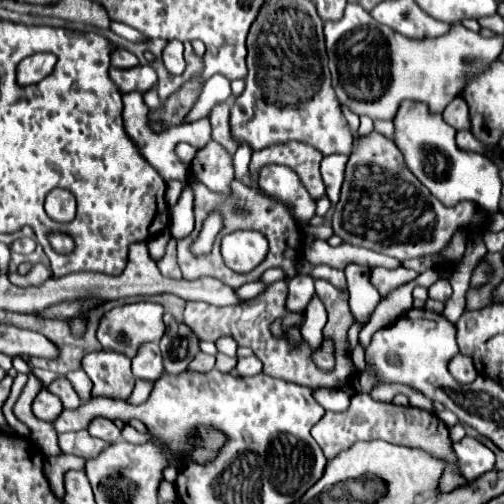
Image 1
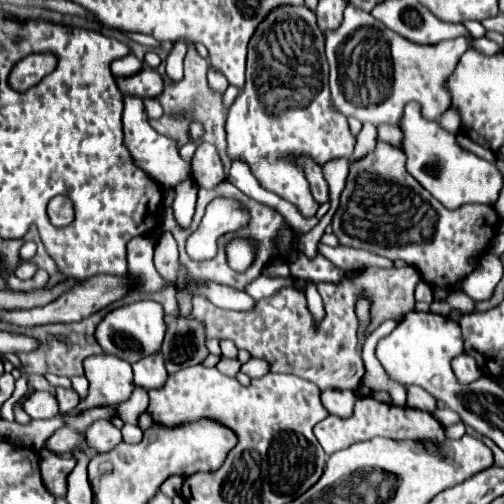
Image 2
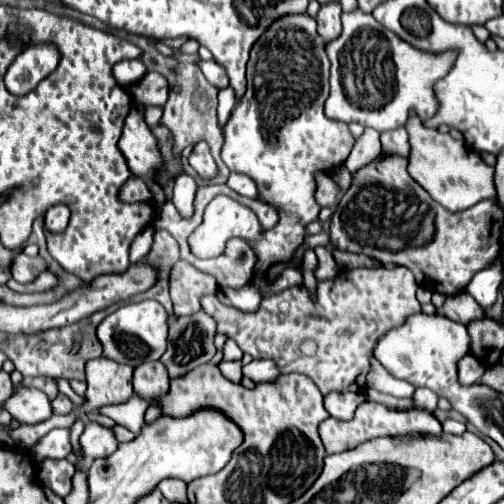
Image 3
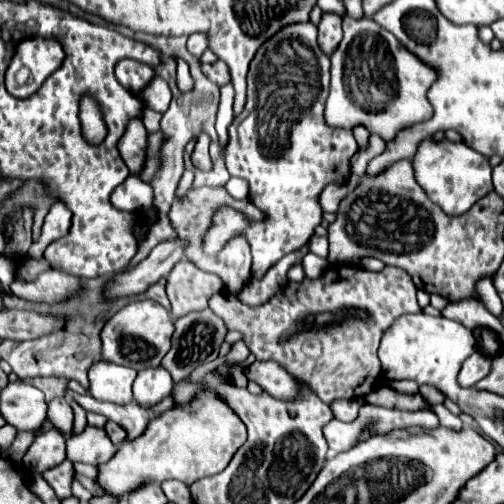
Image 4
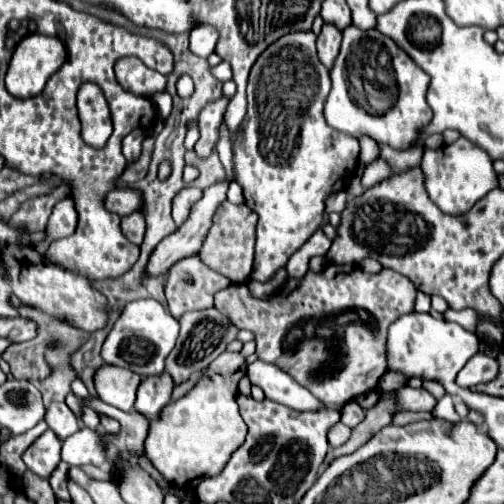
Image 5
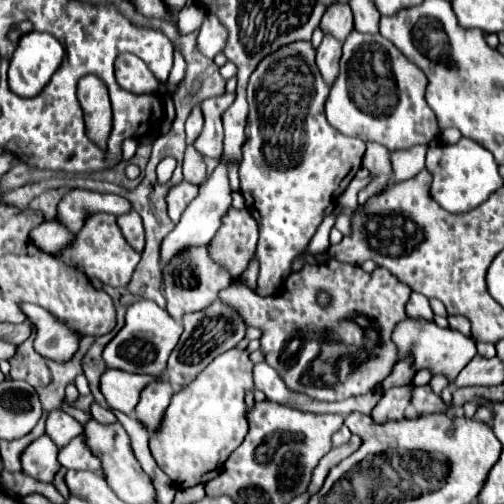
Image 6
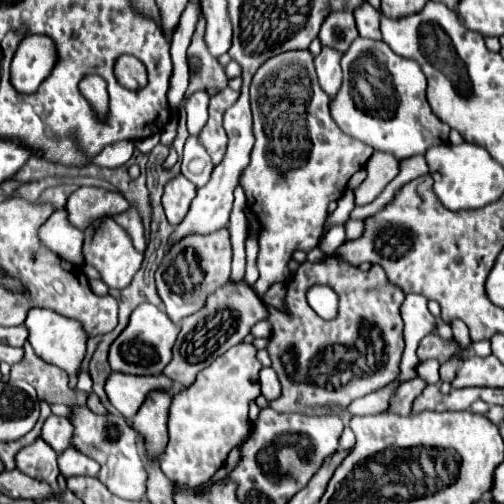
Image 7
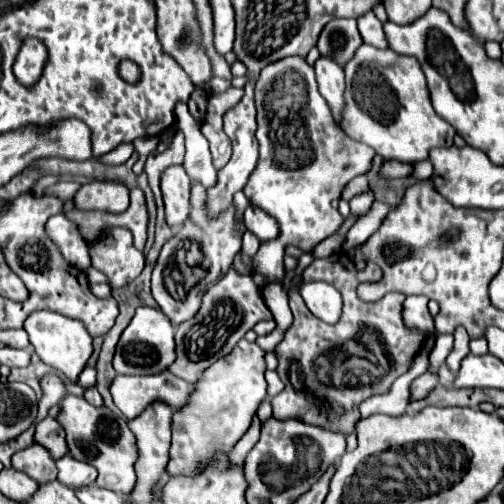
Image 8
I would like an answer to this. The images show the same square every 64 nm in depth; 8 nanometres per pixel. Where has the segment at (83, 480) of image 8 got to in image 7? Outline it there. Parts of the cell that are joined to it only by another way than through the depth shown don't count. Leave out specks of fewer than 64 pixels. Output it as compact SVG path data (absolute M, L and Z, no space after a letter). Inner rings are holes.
M72 446L68 448L68 452L62 452L58 456L58 468L60 468L60 474L64 478L72 478L72 476L96 476L98 474L98 464L84 458L84 456L78 456L80 452L76 452Z

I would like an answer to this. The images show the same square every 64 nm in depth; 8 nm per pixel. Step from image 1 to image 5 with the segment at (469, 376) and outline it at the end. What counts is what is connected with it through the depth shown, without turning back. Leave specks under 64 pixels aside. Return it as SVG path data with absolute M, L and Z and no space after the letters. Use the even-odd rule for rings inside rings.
M476 354L468 360L468 364L458 372L456 384L462 388L470 388L476 384L484 384L484 382L492 382L498 376L498 360L486 354Z

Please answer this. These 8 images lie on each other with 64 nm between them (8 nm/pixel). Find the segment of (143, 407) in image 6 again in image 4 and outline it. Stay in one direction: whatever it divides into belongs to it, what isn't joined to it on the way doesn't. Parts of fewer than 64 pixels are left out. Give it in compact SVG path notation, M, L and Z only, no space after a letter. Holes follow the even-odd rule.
M148 368L144 372L138 372L138 378L134 382L134 400L142 408L150 408L158 402L162 402L174 388L174 382L170 374L160 368Z

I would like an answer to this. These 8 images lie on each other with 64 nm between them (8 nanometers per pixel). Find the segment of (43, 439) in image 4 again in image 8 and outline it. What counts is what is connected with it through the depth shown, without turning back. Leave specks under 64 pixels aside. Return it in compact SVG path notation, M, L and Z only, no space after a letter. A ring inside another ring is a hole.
M32 444L16 452L12 456L12 468L28 474L38 484L52 482L56 478L56 462L48 456L48 452L44 452L44 448L40 448L40 444Z

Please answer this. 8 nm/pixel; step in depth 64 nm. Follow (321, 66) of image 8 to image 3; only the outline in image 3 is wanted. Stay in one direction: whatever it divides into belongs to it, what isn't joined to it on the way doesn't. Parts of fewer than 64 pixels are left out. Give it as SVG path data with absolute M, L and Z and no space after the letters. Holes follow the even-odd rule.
M326 4L320 8L318 12L318 34L324 40L324 44L336 40L342 32L342 24L340 24L340 4Z

